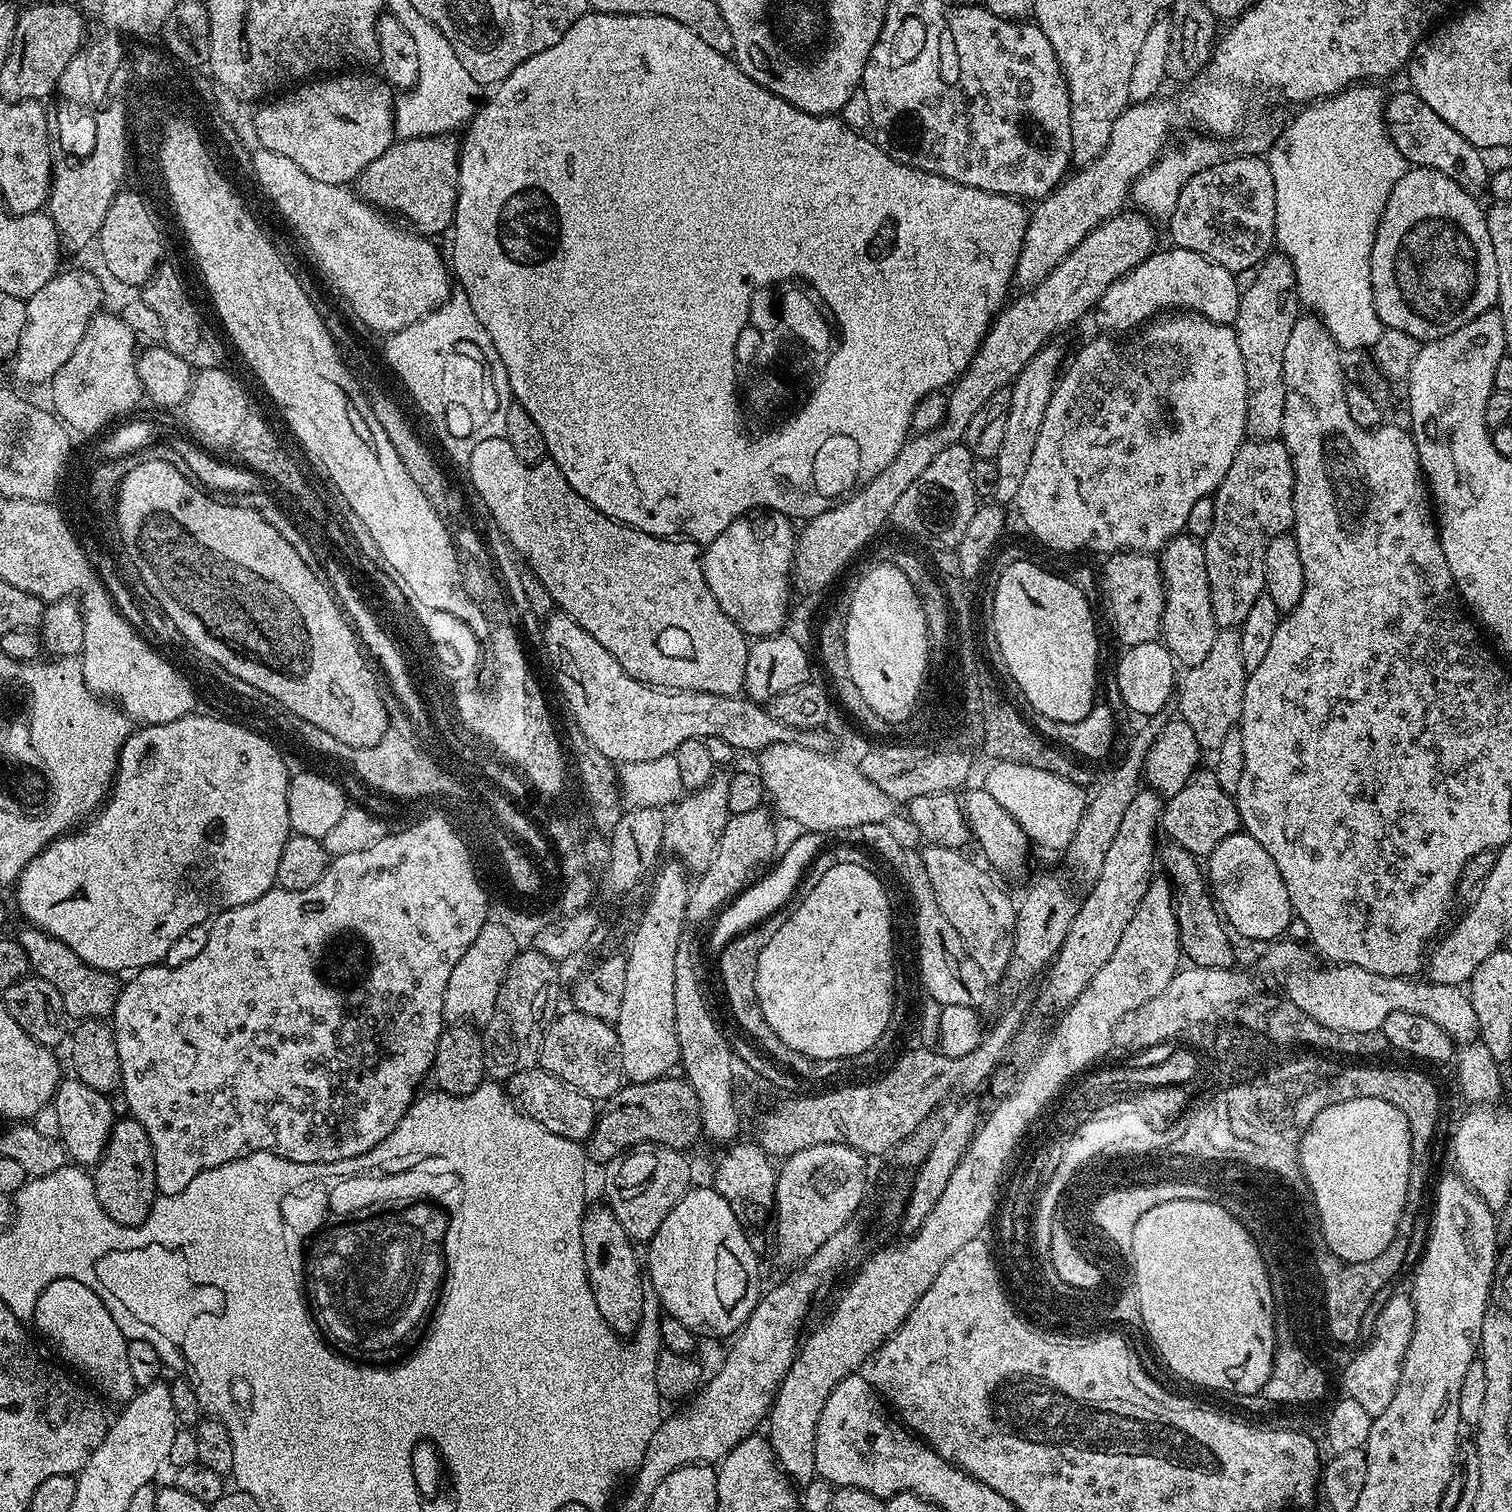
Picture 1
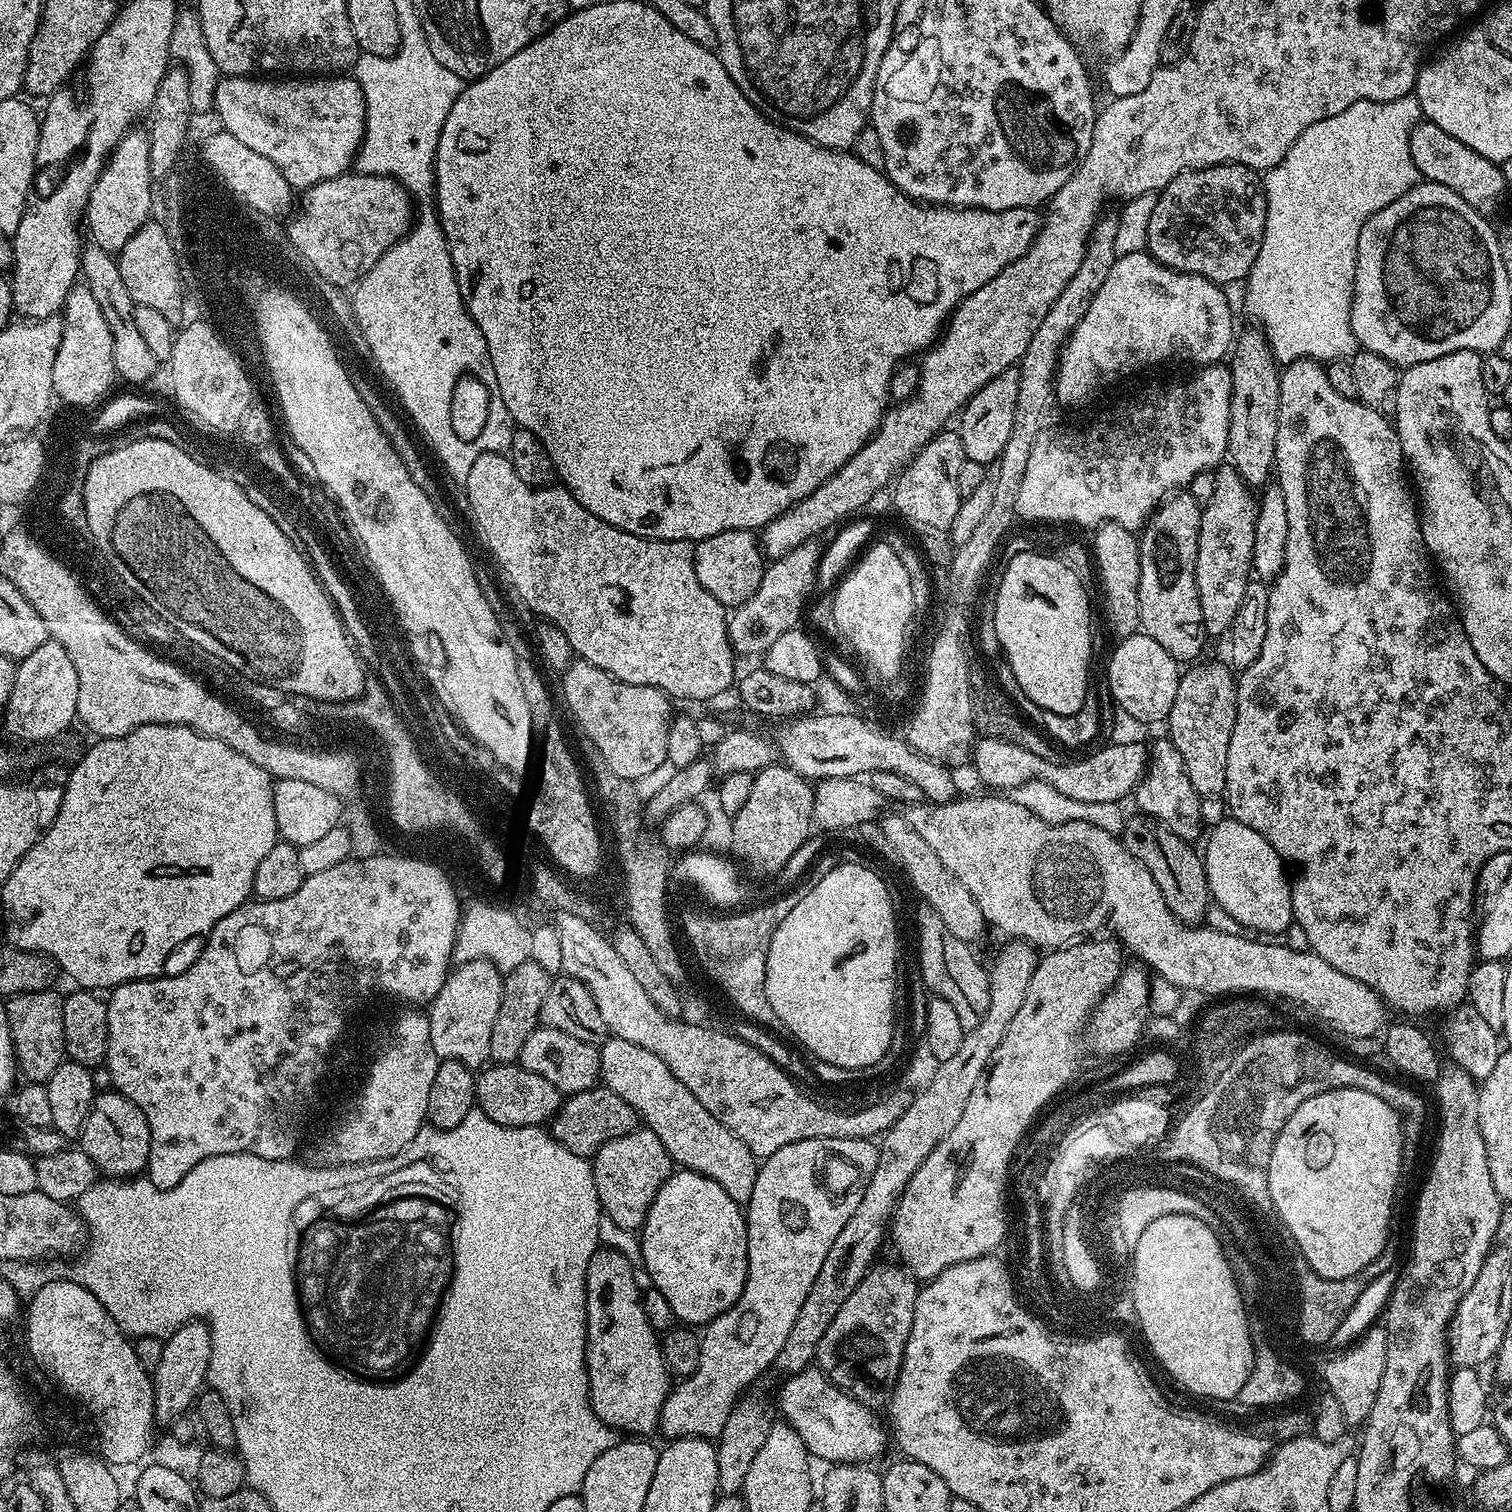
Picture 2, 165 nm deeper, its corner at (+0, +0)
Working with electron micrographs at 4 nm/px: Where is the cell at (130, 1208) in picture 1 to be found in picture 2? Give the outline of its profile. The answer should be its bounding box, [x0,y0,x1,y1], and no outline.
[78,1090,150,1178]

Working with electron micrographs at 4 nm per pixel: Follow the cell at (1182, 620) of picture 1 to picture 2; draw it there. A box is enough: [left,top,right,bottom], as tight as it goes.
[1138,491,1206,662]

